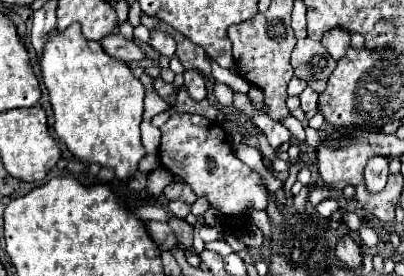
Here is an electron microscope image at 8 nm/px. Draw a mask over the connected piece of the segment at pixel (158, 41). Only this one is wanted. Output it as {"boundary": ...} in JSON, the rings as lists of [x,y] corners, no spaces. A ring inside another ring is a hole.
{"boundary":[[[159,29],[151,31],[151,41],[149,41],[149,45],[151,45],[159,55],[163,55],[163,57],[167,57],[167,59],[171,59],[171,57],[175,55],[175,41],[173,41],[173,37],[167,35],[167,33],[163,33],[163,31],[159,31]]]}

